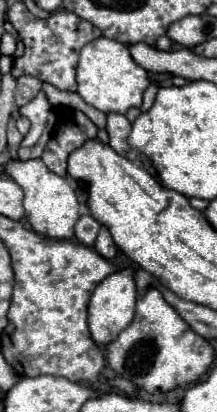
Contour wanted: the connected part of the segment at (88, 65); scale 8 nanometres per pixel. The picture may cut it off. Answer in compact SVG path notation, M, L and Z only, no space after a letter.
M104 36L92 40L82 48L76 68L76 82L78 82L76 92L82 96L82 100L102 110L104 114L110 112L126 114L128 108L142 106L142 94L150 84L146 70L132 60L130 50L124 44Z

